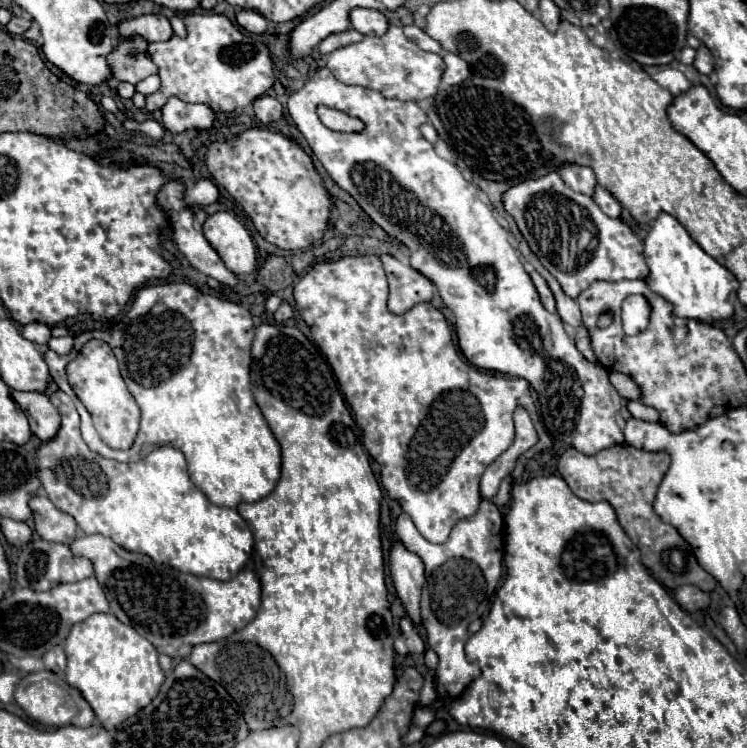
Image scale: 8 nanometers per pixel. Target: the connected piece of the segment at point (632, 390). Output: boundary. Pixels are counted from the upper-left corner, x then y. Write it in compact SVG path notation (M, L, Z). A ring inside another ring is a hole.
M611 372L609 378L611 378L613 388L619 392L619 396L623 396L623 398L627 398L627 400L635 400L635 398L641 396L641 392L637 390L637 384L635 384L631 378L625 378L625 374Z

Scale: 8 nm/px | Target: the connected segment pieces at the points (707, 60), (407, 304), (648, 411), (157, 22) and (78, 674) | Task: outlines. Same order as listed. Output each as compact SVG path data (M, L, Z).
M699 46L699 48L697 48L693 66L695 66L701 74L705 74L705 76L711 76L711 74L713 74L713 56L711 56L711 52L709 52L707 46Z
M383 254L381 262L389 280L389 310L393 314L403 314L415 304L431 302L435 286L423 274L389 254Z
M629 402L629 412L633 418L639 418L639 420L645 420L645 422L657 422L659 420L659 414L655 408L651 406L645 406L641 402Z
M143 14L139 18L119 22L119 34L125 38L139 34L147 42L159 42L159 40L169 40L173 36L173 30L163 14Z
M93 614L75 624L63 642L67 654L65 680L81 690L93 706L101 724L111 730L143 710L159 692L165 676L157 662L157 650L147 638L141 638L131 626L119 622L113 614Z

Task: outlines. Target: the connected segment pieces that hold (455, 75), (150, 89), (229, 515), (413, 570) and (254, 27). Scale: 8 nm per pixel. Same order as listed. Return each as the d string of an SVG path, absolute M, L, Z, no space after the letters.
M445 54L443 60L445 60L445 66L447 66L447 68L445 68L441 80L443 80L445 84L449 84L449 86L461 84L463 80L467 80L467 78L471 76L469 64L467 64L463 58L459 58L459 56L455 56L455 54Z
M149 76L149 78L145 78L145 80L141 80L137 86L135 86L135 90L137 92L141 92L141 94L153 94L155 90L159 88L159 78L157 76Z
M55 390L49 400L59 410L63 422L57 436L37 448L39 478L49 500L61 512L71 514L85 534L103 534L129 552L143 552L155 562L169 564L171 568L187 574L197 574L213 580L229 580L239 574L253 552L253 534L237 510L211 504L205 494L191 484L187 462L181 450L173 446L161 446L139 462L131 464L105 460L99 454L93 454L83 442L79 432L79 414L73 400L61 390Z
M395 544L391 548L391 578L397 590L397 596L401 598L405 612L413 620L415 626L421 626L421 616L419 616L419 598L421 598L421 588L425 584L425 574L423 574L423 562L417 558L417 554L405 550L405 546Z
M239 10L237 22L239 22L239 26L243 26L251 34L263 34L267 30L267 20L253 10Z

